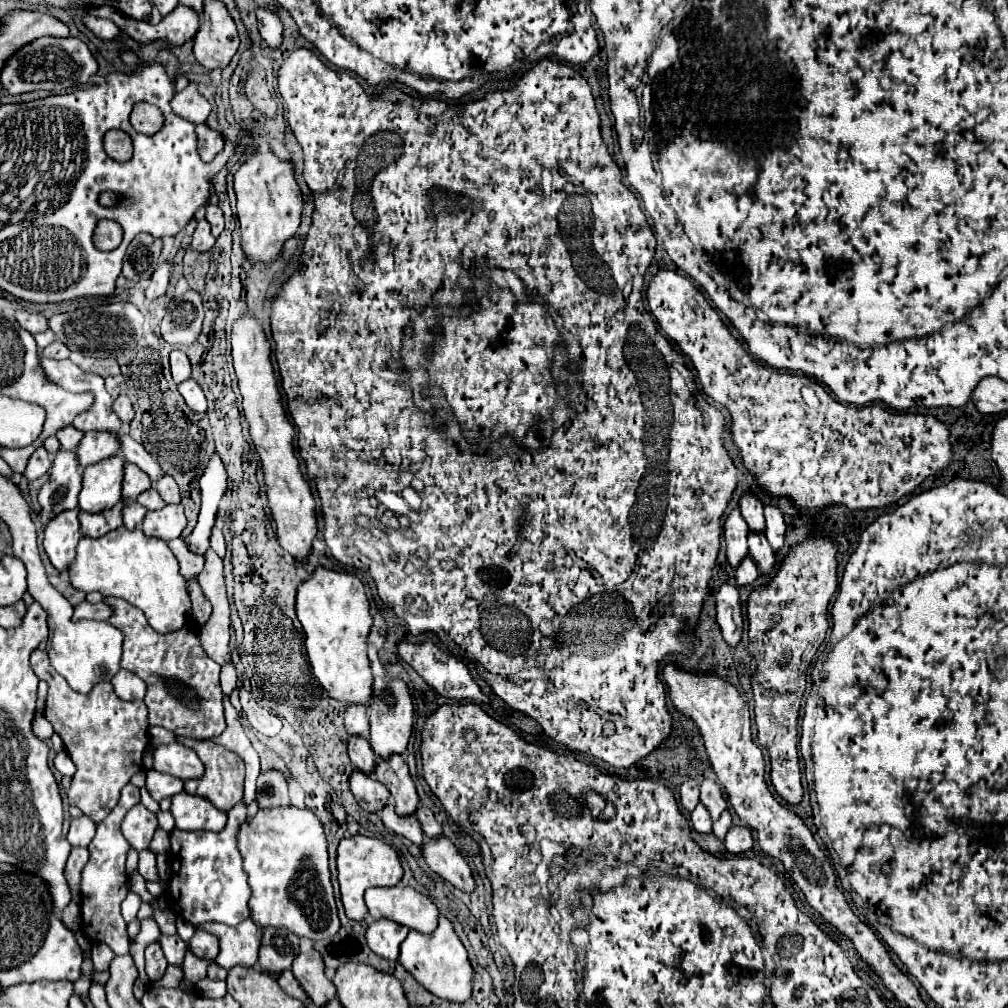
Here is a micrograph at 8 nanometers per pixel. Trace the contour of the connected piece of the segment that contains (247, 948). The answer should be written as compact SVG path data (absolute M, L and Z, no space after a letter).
M253 920L241 922L237 928L225 924L199 924L199 930L207 930L219 938L219 954L215 962L223 968L233 968L235 964L253 966L257 962L257 948L261 940L261 928Z

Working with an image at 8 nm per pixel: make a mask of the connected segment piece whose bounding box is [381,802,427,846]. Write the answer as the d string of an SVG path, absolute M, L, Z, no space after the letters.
M389 802L383 810L381 810L381 818L383 818L383 824L389 828L389 830L393 830L393 832L397 832L397 834L401 834L401 836L405 836L405 838L409 838L413 844L417 844L417 846L423 846L425 844L425 834L423 834L423 830L421 830L421 824L419 824L419 820L415 818L415 816L397 816L395 812L393 812L393 802Z

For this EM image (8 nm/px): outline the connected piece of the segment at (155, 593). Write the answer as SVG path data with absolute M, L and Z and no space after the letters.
M121 526L101 538L83 536L77 544L77 556L67 572L71 584L77 590L87 594L101 592L103 596L125 598L129 604L141 608L157 632L183 628L191 614L191 600L185 588L185 580L179 574L177 558L165 540L149 538L141 528L127 530Z

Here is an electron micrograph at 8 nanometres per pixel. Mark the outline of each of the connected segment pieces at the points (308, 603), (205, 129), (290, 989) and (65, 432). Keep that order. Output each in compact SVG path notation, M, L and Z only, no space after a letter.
M317 568L297 590L297 616L307 634L305 646L313 674L327 694L343 704L367 706L373 694L371 664L367 658L367 636L373 626L369 600L359 578Z
M197 126L197 150L203 162L211 162L223 148L223 136L217 130L211 130L209 126Z
M291 970L281 972L281 988L283 988L289 996L293 996L293 998L297 998L297 1000L301 1000L301 1002L307 1002L307 994L305 994L305 990L301 988L301 984L295 980L295 976L293 976Z
M65 426L65 428L61 428L61 430L57 432L57 438L59 438L63 450L75 450L77 444L81 442L81 438L83 438L83 432L79 432L79 430L73 428L73 426Z

